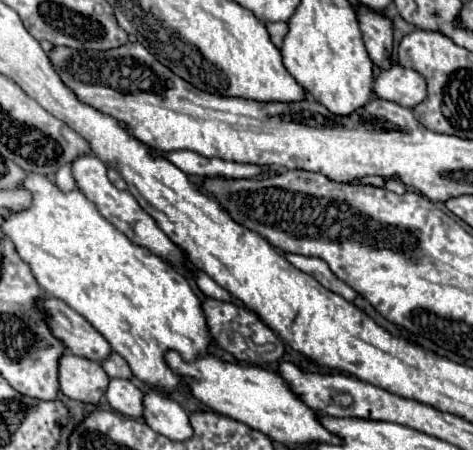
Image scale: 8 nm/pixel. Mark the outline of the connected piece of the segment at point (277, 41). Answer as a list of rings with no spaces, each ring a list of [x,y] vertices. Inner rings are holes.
[[[269,22],[265,26],[267,26],[267,32],[271,36],[271,42],[279,48],[283,42],[283,36],[287,34],[287,24],[285,22]]]

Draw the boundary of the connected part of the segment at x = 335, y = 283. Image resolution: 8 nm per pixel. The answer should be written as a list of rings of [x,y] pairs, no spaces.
[[[285,254],[285,258],[301,272],[313,276],[321,286],[325,286],[327,290],[343,296],[345,300],[353,302],[357,292],[353,288],[349,288],[345,282],[341,282],[325,262],[321,262],[321,258],[309,258],[309,256],[299,256],[299,254]]]

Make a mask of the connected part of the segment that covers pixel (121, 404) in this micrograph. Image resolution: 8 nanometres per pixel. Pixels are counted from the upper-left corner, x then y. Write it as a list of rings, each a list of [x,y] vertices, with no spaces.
[[[113,378],[105,392],[105,398],[117,412],[129,418],[143,416],[143,390],[137,388],[131,380]]]

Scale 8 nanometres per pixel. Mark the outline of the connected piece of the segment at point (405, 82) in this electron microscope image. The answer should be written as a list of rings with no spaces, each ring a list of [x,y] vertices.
[[[393,64],[389,70],[381,70],[373,82],[373,92],[389,102],[413,108],[427,96],[425,78],[409,68]]]

